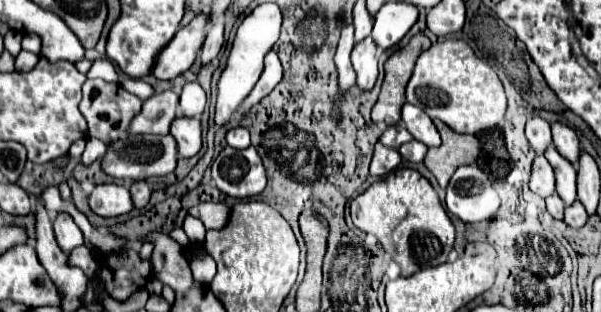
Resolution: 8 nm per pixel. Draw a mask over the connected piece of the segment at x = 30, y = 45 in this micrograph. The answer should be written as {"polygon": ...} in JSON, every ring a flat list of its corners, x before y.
{"polygon":[[24,34,22,36,22,50,40,54,40,38,36,34]]}

